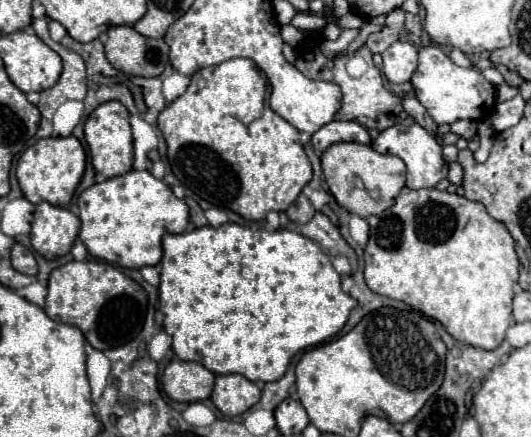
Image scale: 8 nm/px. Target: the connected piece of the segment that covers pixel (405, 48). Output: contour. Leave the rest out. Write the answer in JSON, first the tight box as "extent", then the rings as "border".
{"extent":[383,41,417,83],"border":[[[395,41],[383,51],[383,73],[391,83],[405,83],[417,69],[417,49],[407,41]]]}

